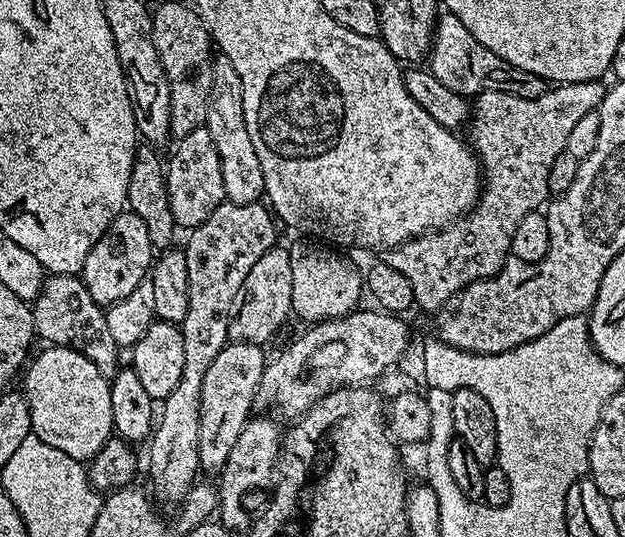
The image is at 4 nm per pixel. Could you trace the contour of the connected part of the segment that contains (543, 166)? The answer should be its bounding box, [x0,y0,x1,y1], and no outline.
[384,80,607,310]

